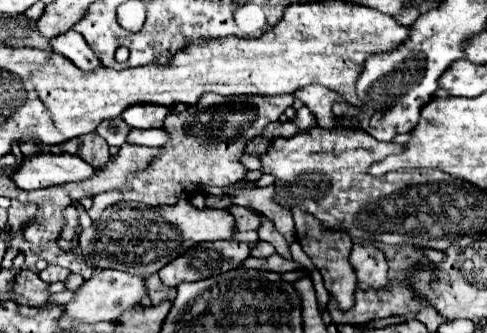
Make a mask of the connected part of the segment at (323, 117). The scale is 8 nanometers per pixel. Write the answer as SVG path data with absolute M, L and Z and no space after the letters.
M310 84L294 92L294 98L300 100L315 115L318 126L327 130L334 130L338 126L332 112L332 102L344 100L342 96L330 92L328 88L322 88L320 84Z

